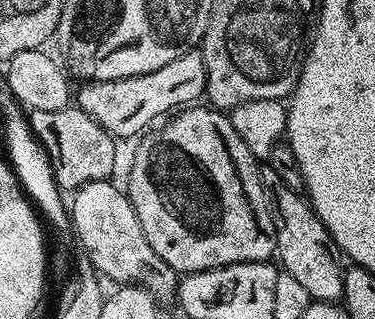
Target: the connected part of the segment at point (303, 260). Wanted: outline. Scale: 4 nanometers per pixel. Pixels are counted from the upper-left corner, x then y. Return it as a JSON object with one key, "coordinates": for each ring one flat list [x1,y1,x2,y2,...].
{"coordinates":[[268,165,262,166,261,180,263,181,263,189,265,190,267,205,271,213,271,221,275,229,275,245,277,246,275,259,279,264,280,270,291,273,291,277,298,279,307,289,310,300,318,303,337,303,343,296,343,281,345,277,342,264,337,264,339,255,330,240,329,230,323,225,323,221,319,221,319,217,309,206,306,196,289,188,280,179,279,174,275,173,275,169]]}

